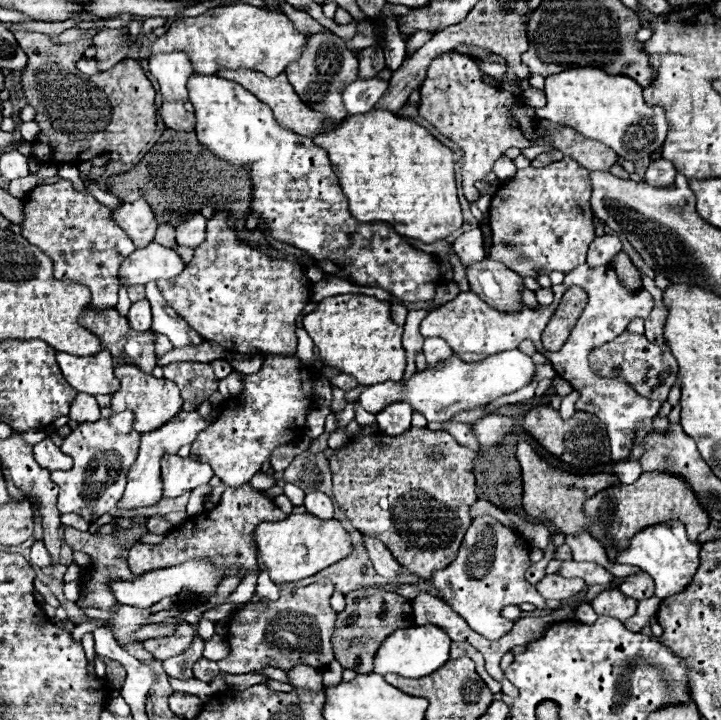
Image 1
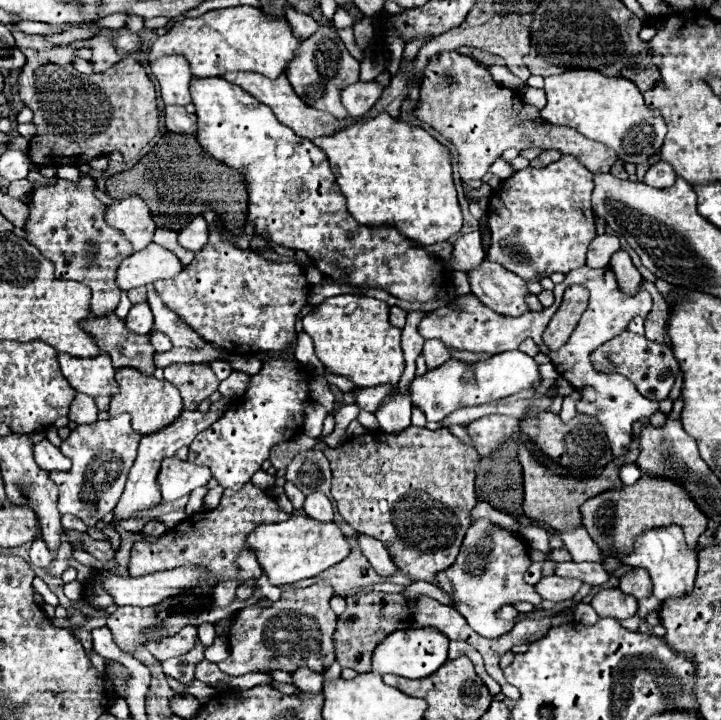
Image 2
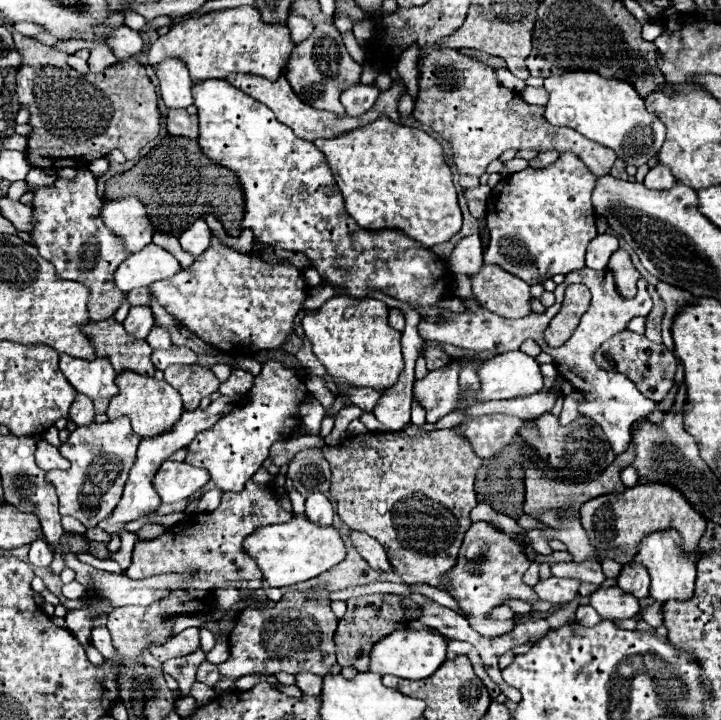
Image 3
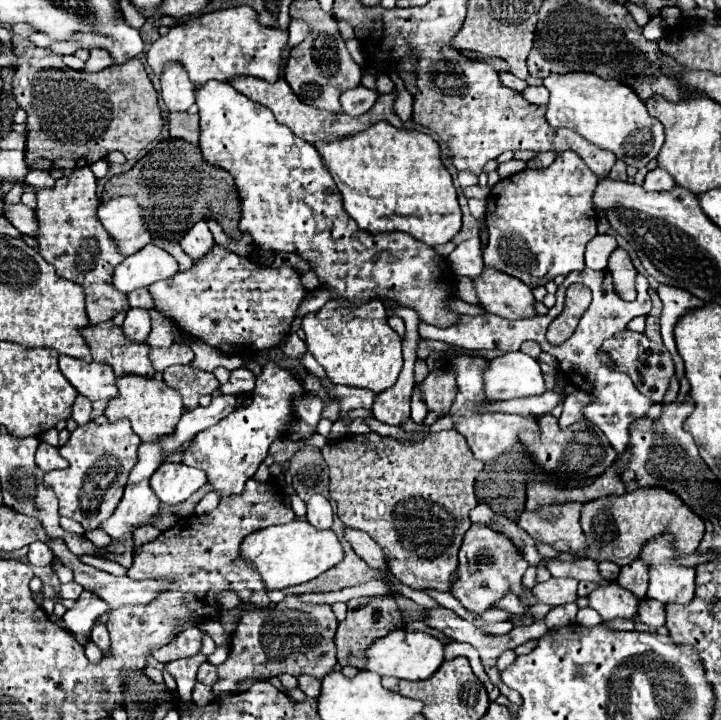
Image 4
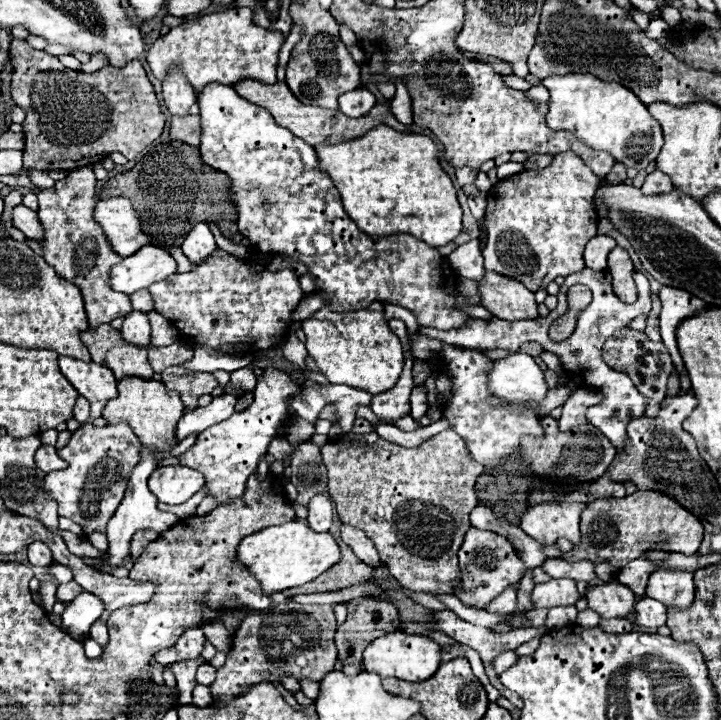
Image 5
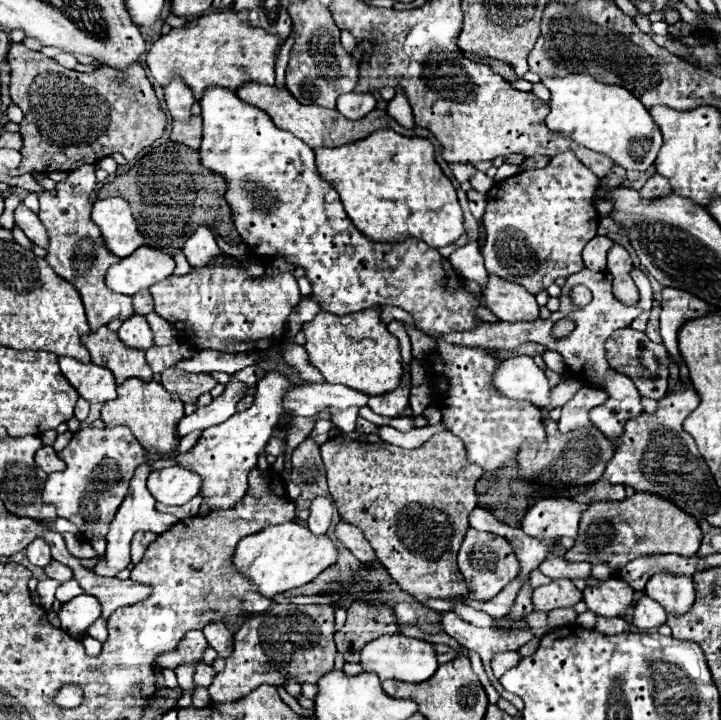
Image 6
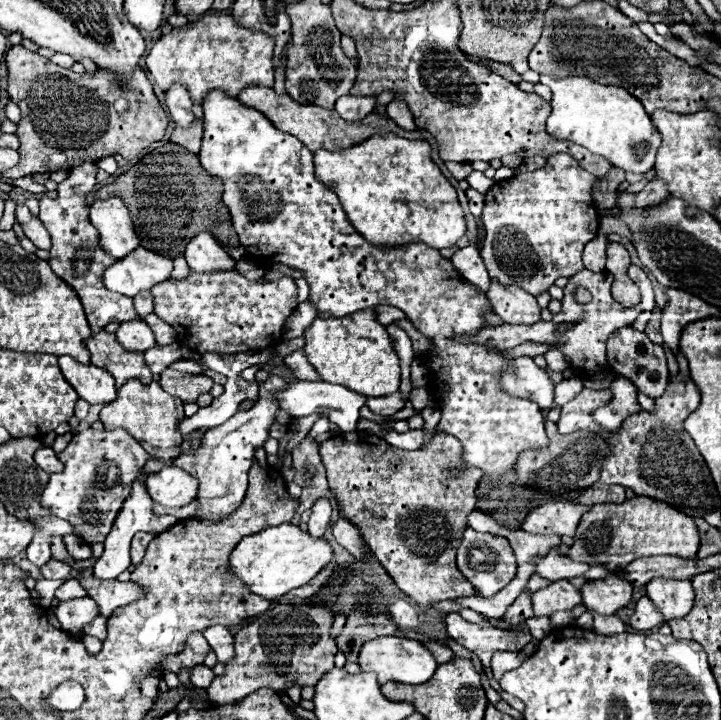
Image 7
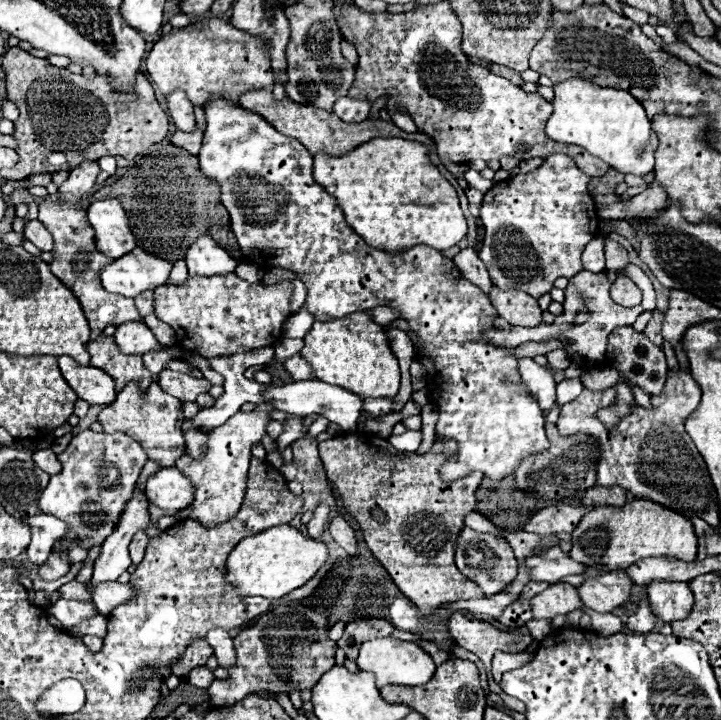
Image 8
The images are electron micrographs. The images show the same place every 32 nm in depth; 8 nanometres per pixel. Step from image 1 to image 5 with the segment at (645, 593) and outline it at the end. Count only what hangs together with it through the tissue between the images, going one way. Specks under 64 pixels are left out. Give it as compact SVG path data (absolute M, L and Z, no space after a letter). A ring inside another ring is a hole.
M644 556L642 558L636 558L632 560L630 564L626 564L624 568L620 568L620 574L618 574L618 582L624 584L626 588L630 588L634 594L638 596L644 596L646 592L646 584L648 584L648 576L652 574L652 570L656 568L654 562L646 560Z

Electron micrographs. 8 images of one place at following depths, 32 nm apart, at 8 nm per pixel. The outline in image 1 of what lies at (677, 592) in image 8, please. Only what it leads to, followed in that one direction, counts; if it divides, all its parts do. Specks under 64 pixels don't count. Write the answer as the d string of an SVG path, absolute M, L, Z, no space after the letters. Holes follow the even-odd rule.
M670 520L670 524L654 524L648 528L642 528L636 536L630 538L630 544L626 550L620 550L616 556L618 564L636 564L646 574L650 574L656 582L656 596L666 598L672 596L684 586L690 584L698 564L700 564L700 542L688 540L686 528L680 520Z

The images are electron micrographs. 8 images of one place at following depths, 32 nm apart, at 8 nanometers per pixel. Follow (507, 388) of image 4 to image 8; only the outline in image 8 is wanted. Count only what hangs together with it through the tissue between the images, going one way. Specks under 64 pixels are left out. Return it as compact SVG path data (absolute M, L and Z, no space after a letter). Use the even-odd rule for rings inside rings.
M518 358L518 374L518 386L526 388L538 400L540 408L548 412L556 404L556 382L552 372L544 366L538 366L532 358Z

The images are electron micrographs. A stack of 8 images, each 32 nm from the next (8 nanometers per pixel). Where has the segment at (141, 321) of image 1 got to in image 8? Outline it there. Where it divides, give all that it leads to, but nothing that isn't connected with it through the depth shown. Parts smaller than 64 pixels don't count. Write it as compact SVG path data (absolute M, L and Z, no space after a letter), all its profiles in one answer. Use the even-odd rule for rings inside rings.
M126 322L120 324L114 332L114 340L120 346L120 350L124 354L146 354L150 350L158 350L162 348L162 344L158 344L158 340L154 338L152 330L144 324L144 322Z

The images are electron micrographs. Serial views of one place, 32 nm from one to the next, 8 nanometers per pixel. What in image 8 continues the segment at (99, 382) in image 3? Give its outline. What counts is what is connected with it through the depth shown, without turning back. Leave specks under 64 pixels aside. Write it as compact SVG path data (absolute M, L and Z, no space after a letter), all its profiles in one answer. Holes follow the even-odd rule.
M60 356L58 364L64 380L70 384L70 388L78 394L80 400L86 400L88 404L114 402L114 380L102 368L80 366L70 356Z

